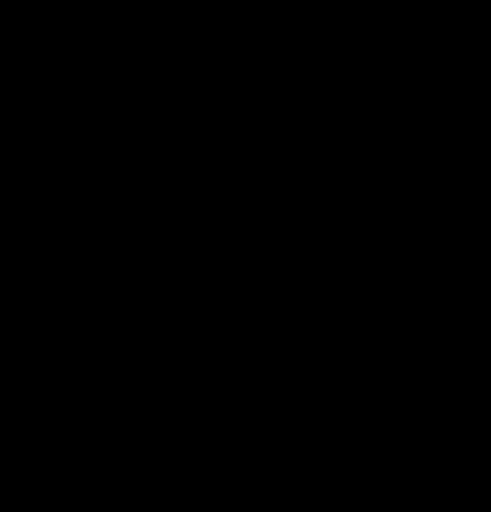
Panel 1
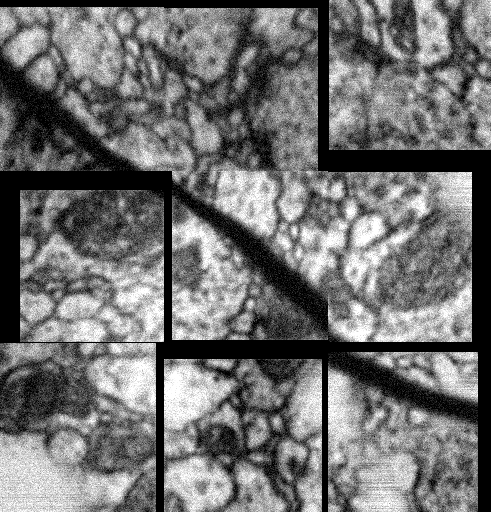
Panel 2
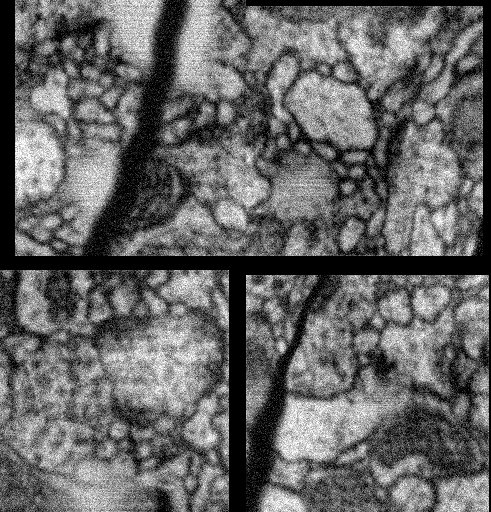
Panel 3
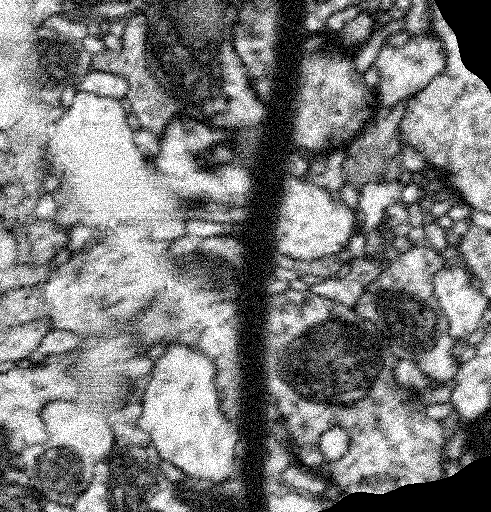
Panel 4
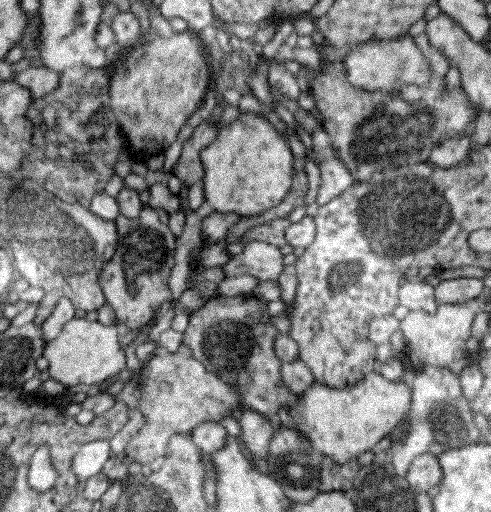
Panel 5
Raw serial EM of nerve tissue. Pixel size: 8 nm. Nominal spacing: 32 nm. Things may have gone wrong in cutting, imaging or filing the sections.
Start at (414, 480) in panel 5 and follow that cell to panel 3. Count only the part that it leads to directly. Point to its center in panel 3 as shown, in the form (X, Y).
(414, 494)

